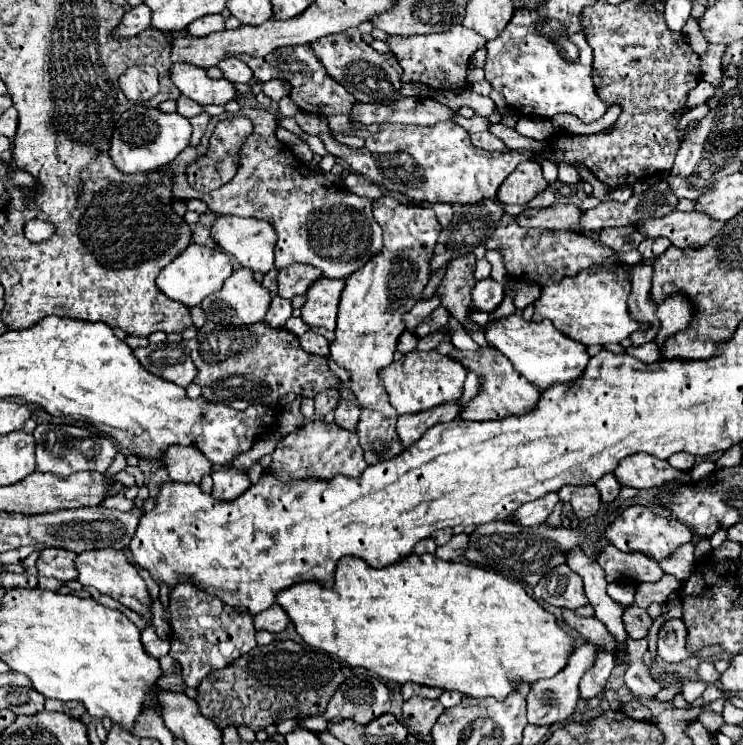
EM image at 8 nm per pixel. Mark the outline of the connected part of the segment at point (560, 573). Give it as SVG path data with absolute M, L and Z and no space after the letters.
M566 564L558 566L558 568L550 570L546 576L542 576L534 588L534 596L552 606L568 608L568 610L576 610L576 608L588 604L582 578L576 572L572 572Z

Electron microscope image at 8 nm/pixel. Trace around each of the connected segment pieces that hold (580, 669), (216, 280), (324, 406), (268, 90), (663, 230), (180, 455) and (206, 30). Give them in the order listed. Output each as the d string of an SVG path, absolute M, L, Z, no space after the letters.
M582 644L580 648L574 650L574 654L568 660L568 666L554 678L550 680L542 680L540 684L532 684L530 694L528 694L528 722L534 726L552 726L554 722L564 722L568 720L574 710L576 710L576 702L580 698L578 694L578 682L582 678L582 674L594 664L594 646L592 644Z
M190 244L184 252L180 252L156 278L158 288L172 300L186 304L188 308L198 306L206 296L218 292L228 276L232 276L234 266L226 252L212 250L200 244Z
M328 388L328 390L320 392L320 394L316 394L316 396L314 396L316 412L318 412L320 416L326 416L328 412L332 412L332 410L338 406L340 398L342 398L342 396L340 396L340 390L336 390L336 388Z
M268 80L262 84L262 92L272 98L274 102L278 102L282 96L288 96L290 94L290 84L286 80Z
M670 212L670 216L658 220L646 220L646 224L638 224L638 230L644 232L648 238L670 238L670 242L678 248L688 246L704 246L708 244L726 222L710 218L706 212Z
M170 446L162 460L174 482L200 484L202 476L214 472L214 464L194 446Z
M208 14L208 16L202 16L202 18L194 20L192 24L188 24L190 36L208 36L208 34L220 32L220 30L224 30L224 18L220 14Z

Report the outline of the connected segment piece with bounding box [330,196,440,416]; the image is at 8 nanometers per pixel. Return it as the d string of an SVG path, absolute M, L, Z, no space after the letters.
M390 196L374 200L374 218L384 230L384 248L346 278L338 308L338 326L334 330L336 340L330 344L330 358L350 372L350 388L362 408L378 410L384 416L398 416L388 402L386 390L378 384L378 370L394 360L398 338L404 332L402 314L420 300L430 278L428 260L438 240L440 224L432 208L404 204Z

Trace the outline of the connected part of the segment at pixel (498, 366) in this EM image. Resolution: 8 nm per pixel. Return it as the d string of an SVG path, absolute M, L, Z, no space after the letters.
M480 348L478 352L456 350L452 358L458 358L466 368L472 368L478 376L484 376L484 390L476 398L472 398L468 404L460 406L460 418L476 420L476 422L500 420L506 416L522 416L534 410L534 406L538 404L538 398L540 398L538 388L534 388L522 374L518 374L510 364L510 360L506 360L506 356L502 356L498 350L494 348Z

